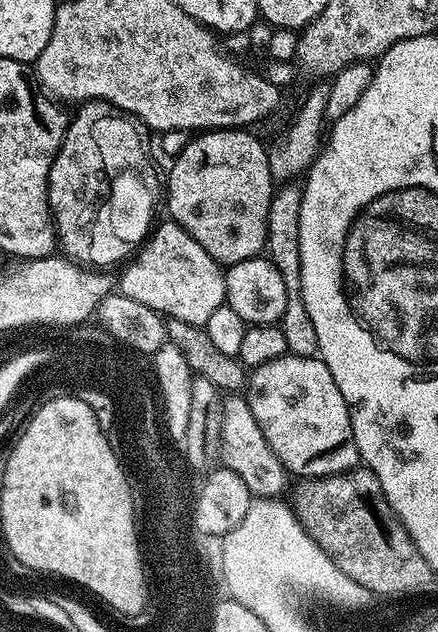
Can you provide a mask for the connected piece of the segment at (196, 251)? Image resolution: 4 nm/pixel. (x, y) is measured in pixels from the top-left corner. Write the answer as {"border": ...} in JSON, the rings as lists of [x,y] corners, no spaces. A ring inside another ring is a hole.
{"border":[[[173,219],[166,224],[158,223],[150,231],[139,251],[120,269],[120,295],[135,298],[151,310],[161,313],[170,320],[204,325],[214,310],[225,303],[225,274],[218,264],[183,226]],[[126,267],[126,268],[125,268]],[[125,268],[125,269],[124,269]]]}

